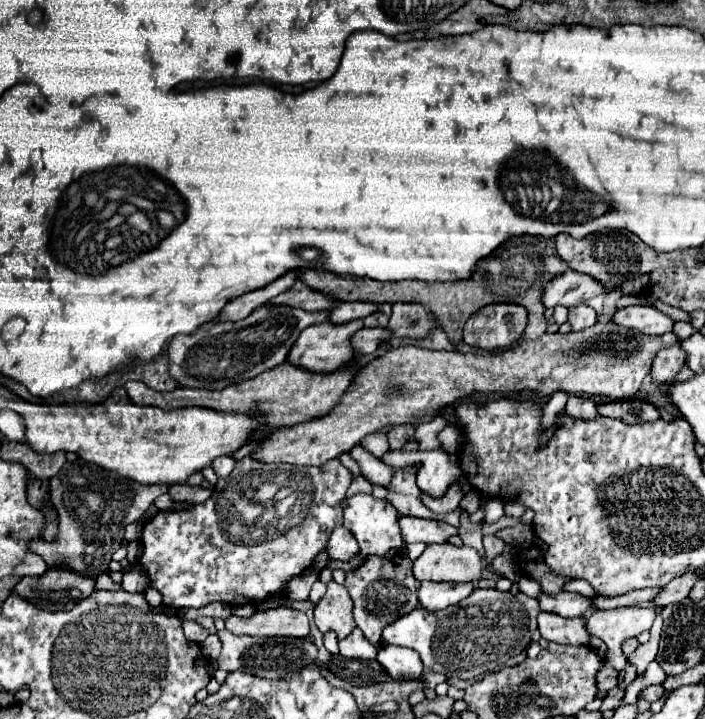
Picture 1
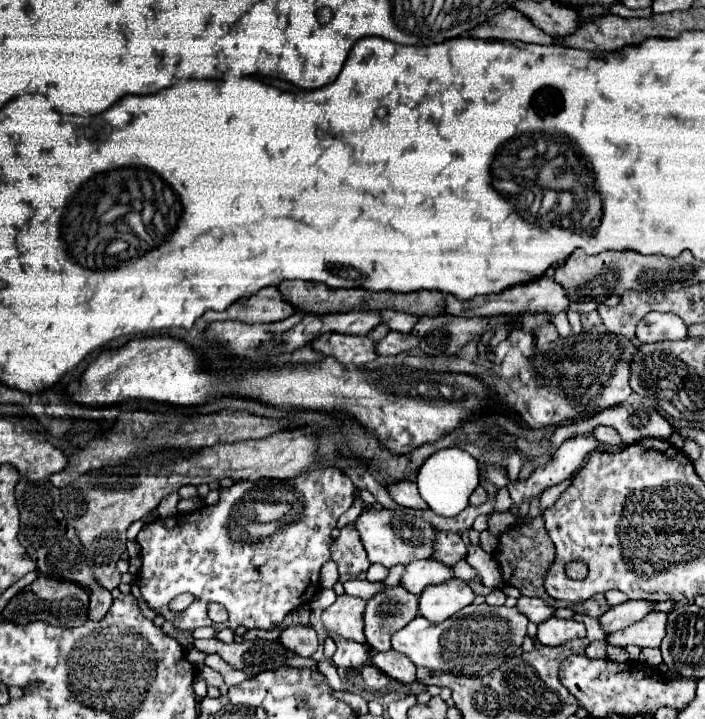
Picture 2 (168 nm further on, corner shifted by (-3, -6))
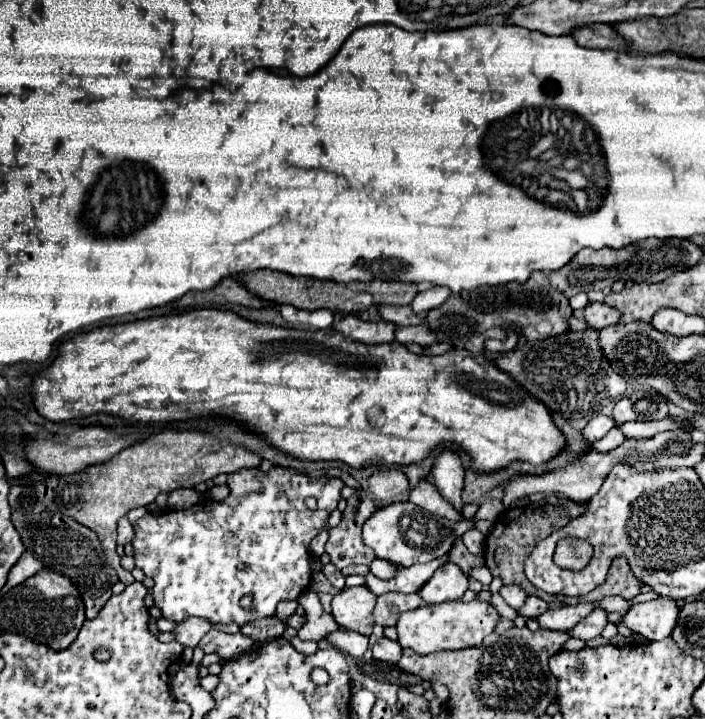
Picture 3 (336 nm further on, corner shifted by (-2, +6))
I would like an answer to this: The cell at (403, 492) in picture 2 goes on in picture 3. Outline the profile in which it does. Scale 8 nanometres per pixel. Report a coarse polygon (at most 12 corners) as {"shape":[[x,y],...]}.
{"shape":[[427,478],[409,492],[409,500],[435,516],[463,520]]}

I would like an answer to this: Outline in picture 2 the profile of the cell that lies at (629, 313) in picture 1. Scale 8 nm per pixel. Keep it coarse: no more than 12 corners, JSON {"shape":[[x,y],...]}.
{"shape":[[650,312],[636,328],[640,342],[684,340],[676,314]]}

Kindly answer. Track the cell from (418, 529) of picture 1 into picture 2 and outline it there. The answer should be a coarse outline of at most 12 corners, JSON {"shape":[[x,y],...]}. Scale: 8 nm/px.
{"shape":[[438,532],[434,558],[452,568],[466,558],[456,532]]}

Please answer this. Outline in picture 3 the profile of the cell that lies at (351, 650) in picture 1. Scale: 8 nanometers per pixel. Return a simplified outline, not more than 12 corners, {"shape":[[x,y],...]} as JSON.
{"shape":[[279,618],[263,624],[243,626],[241,632],[261,642],[283,636],[285,624]]}

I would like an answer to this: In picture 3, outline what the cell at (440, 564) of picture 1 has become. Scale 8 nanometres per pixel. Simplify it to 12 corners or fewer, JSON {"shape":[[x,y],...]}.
{"shape":[[375,558],[369,570],[383,580],[393,578],[401,568]]}

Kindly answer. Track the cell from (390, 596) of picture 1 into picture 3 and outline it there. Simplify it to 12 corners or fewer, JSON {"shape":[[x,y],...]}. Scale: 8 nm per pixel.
{"shape":[[387,592],[373,608],[375,624],[395,626],[397,618],[423,606],[417,594]]}

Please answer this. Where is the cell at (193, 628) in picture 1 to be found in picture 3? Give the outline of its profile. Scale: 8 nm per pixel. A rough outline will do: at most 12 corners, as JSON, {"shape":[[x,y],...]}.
{"shape":[[211,630],[201,638],[205,654],[225,660],[255,650],[257,644],[241,632]]}

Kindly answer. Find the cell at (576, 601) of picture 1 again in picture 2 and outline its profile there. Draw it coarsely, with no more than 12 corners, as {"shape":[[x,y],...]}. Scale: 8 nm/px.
{"shape":[[540,598],[516,600],[516,608],[536,624],[552,618],[550,608]]}

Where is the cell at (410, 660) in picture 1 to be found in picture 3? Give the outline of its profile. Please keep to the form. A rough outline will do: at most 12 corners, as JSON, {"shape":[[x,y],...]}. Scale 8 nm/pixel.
{"shape":[[389,638],[377,640],[375,660],[397,664],[403,648]]}

